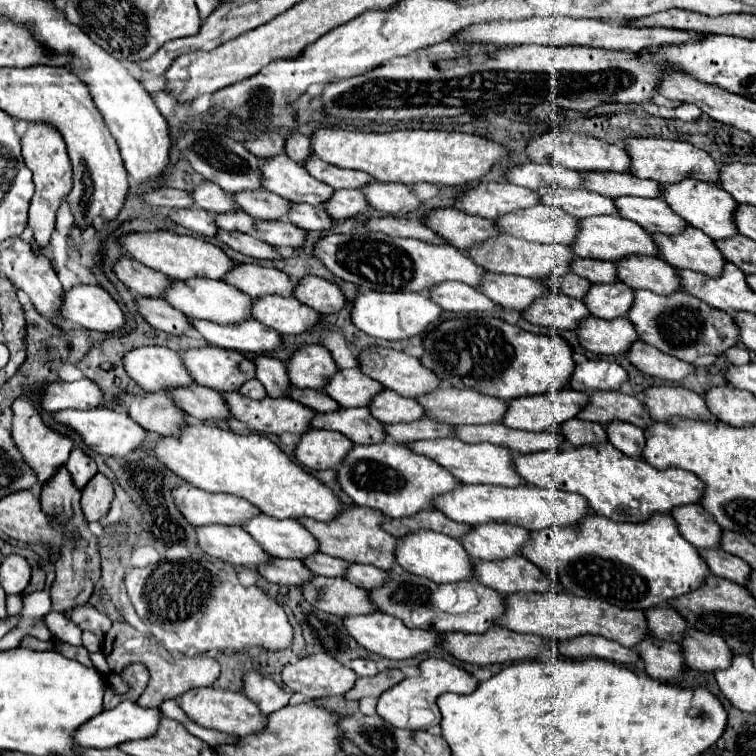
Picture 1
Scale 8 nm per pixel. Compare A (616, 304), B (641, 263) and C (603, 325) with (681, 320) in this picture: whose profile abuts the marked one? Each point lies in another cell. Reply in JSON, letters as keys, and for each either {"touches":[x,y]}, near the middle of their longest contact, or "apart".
{"A":{"touches":[631,303]},"B":{"touches":[655,292]},"C":{"touches":[633,327]}}

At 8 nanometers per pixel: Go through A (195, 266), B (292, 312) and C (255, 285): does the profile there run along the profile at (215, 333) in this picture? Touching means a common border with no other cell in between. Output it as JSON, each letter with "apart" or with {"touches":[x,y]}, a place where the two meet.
{"A":"apart","B":{"touches":[266,325]},"C":"apart"}

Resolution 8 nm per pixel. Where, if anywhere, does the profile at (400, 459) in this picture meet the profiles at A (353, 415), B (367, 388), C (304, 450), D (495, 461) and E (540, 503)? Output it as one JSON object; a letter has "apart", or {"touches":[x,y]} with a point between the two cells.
{"A":{"touches":[370,443]},"B":"apart","C":{"touches":[345,456]},"D":{"touches":[435,461]},"E":{"touches":[444,493]}}

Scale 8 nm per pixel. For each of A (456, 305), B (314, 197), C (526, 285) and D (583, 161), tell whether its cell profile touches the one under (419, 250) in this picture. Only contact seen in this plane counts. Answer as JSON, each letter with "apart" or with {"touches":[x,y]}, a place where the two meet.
{"A":{"touches":[451,280]},"B":"apart","C":{"touches":[481,280]},"D":"apart"}

